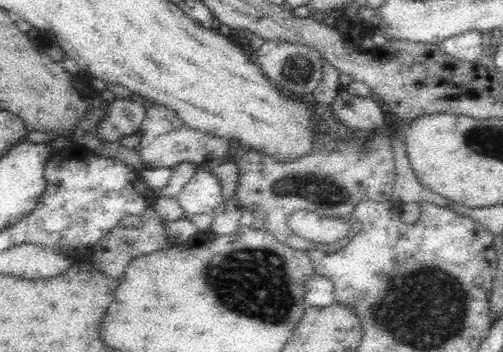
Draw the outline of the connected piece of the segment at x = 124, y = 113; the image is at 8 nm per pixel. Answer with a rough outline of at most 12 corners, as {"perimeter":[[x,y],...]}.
{"perimeter":[[117,98],[97,132],[103,141],[131,138],[145,122],[148,104]]}

